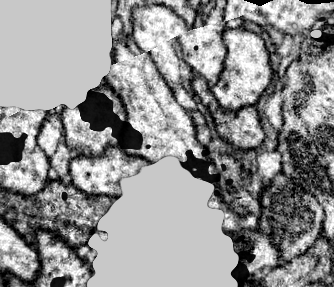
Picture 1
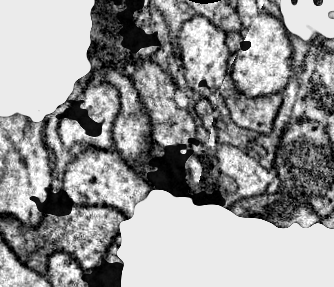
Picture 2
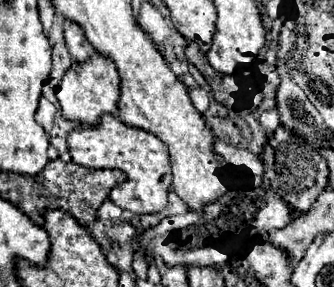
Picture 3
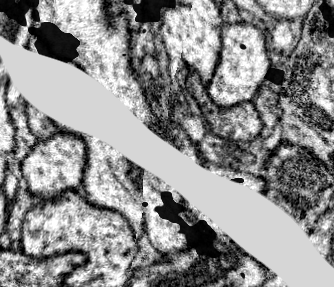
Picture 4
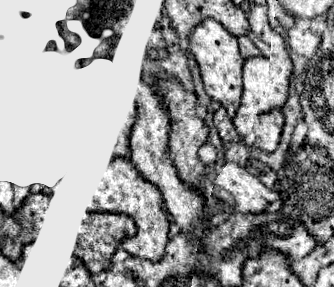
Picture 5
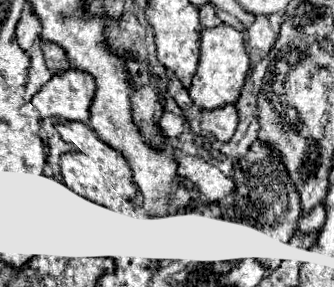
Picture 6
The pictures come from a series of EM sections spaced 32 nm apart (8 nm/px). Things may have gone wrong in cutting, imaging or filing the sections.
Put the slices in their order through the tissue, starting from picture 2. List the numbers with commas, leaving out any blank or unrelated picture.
2, 5, 6, 4, 3, 1

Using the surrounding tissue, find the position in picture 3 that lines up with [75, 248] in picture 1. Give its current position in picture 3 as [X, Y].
[81, 223]

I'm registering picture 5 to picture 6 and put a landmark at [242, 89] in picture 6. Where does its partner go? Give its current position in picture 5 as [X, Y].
[285, 90]

